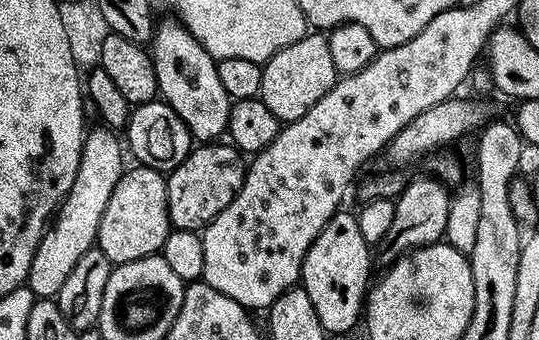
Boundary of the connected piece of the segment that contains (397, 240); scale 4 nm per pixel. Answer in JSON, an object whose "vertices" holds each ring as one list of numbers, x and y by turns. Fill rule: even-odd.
{"vertices":[[434,176,426,177,417,178,413,182,408,181,402,192,394,199,393,225,390,226,389,232,385,232,385,236,377,243,377,262,378,265,380,262,380,267,390,266,392,262,405,254,411,253,412,250,419,250,423,246,432,246,434,242,440,241,446,235,452,195,449,193,448,187,438,178]]}

